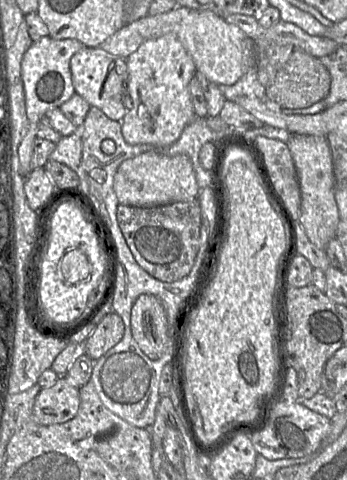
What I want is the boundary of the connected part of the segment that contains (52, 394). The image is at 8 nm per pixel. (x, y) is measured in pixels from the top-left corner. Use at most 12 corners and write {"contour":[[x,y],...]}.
{"contour":[[65,376],[40,389],[33,415],[44,426],[76,416],[79,387]]}

